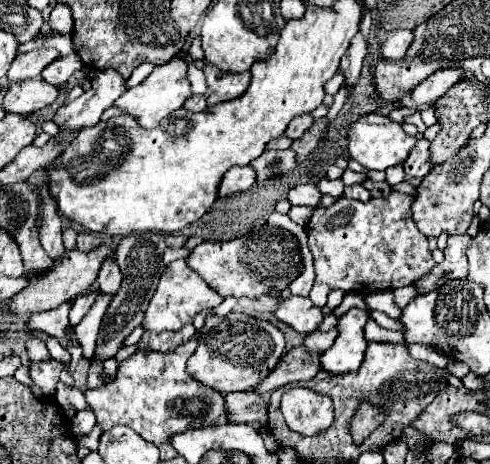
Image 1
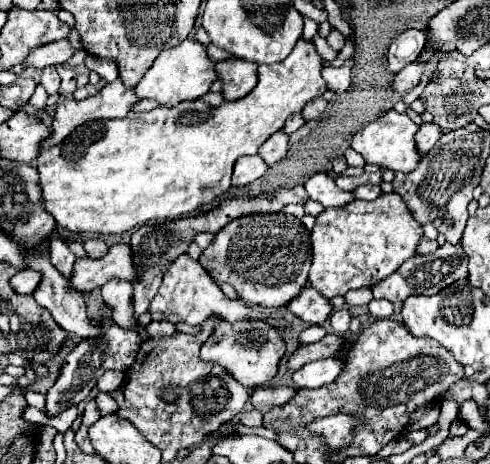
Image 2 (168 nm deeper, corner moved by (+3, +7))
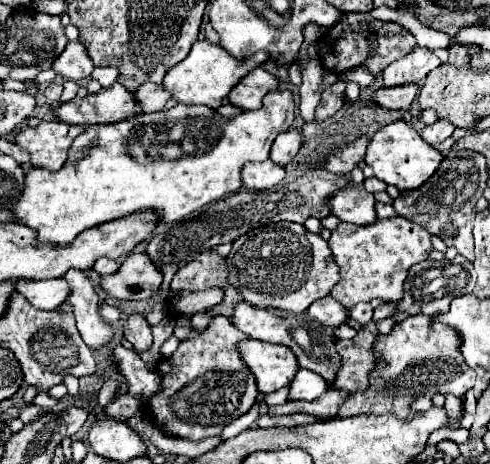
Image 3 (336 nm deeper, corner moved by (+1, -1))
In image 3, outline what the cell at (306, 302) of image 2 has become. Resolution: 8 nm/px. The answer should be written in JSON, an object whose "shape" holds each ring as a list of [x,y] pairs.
{"shape":[[[331,296],[315,300],[311,308],[307,310],[307,314],[311,320],[325,324],[325,326],[341,326],[343,322],[349,320],[349,310],[343,308],[343,304],[339,304]]]}

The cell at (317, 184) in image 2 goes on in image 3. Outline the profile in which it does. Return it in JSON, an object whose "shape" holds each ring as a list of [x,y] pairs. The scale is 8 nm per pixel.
{"shape":[[[363,186],[343,188],[333,198],[329,198],[331,214],[343,222],[351,224],[373,224],[377,220],[375,214],[375,198]]]}

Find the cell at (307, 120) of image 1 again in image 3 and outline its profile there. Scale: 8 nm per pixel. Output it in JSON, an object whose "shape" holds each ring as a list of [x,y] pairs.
{"shape":[[[335,82],[331,88],[327,88],[321,96],[321,102],[315,110],[315,120],[327,120],[331,118],[343,104],[345,104],[345,82]]]}

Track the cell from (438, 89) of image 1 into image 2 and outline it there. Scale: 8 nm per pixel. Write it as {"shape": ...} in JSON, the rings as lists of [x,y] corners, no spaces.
{"shape":[[[417,60],[417,64],[407,64],[399,74],[395,74],[393,90],[399,92],[399,94],[403,94],[403,92],[415,88],[421,82],[425,66],[427,66],[427,62],[423,62],[423,60]]]}

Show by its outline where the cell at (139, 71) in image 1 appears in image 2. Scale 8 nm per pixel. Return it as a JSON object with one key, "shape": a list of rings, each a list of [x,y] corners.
{"shape":[[[87,56],[87,58],[85,58],[85,66],[91,68],[93,72],[101,74],[107,82],[113,82],[113,80],[119,78],[117,66],[115,66],[113,60],[101,60],[101,58],[95,58],[95,56]]]}

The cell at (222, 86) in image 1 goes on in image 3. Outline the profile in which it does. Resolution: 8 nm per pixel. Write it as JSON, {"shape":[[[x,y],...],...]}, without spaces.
{"shape":[[[255,68],[229,92],[227,98],[233,106],[239,106],[243,110],[257,110],[263,106],[261,104],[263,96],[277,88],[279,88],[279,80],[273,74],[269,74],[263,68]]]}

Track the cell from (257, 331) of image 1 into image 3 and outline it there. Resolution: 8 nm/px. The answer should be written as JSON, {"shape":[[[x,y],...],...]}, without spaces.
{"shape":[[[243,340],[239,344],[239,352],[241,360],[255,374],[261,394],[289,386],[299,370],[299,362],[287,346],[275,346],[261,340]]]}

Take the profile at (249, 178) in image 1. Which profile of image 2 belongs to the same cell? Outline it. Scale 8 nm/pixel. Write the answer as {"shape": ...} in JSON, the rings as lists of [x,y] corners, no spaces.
{"shape":[[[243,156],[237,160],[233,170],[233,186],[245,186],[255,182],[267,172],[267,164],[261,156]]]}

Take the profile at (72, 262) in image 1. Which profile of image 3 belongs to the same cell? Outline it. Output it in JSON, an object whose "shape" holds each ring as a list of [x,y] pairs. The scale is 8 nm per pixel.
{"shape":[[[131,254],[115,276],[103,276],[101,288],[119,300],[149,300],[161,282],[163,274],[147,254]]]}

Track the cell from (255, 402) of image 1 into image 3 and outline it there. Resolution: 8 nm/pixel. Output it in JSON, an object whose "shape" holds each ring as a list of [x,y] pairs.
{"shape":[[[331,388],[313,402],[303,402],[301,400],[301,402],[285,402],[281,406],[271,406],[269,414],[275,416],[275,414],[297,414],[297,412],[301,412],[301,414],[317,416],[321,420],[331,420],[331,418],[337,416],[339,406],[343,404],[343,400],[347,396],[349,396],[347,392],[339,392],[337,388]]]}

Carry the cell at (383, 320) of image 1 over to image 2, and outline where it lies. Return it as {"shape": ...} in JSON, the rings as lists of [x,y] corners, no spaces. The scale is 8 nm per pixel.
{"shape":[[[363,287],[359,288],[359,290],[349,290],[343,298],[345,298],[345,302],[349,306],[365,306],[365,304],[371,302],[373,294],[371,288]]]}

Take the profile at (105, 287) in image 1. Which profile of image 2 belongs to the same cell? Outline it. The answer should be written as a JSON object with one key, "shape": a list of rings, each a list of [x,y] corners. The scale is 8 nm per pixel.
{"shape":[[[109,280],[109,284],[101,286],[101,294],[103,294],[105,304],[113,308],[113,320],[121,328],[135,328],[139,336],[145,340],[147,334],[143,326],[139,326],[137,318],[133,316],[133,308],[131,308],[131,294],[133,294],[131,284],[127,280]]]}

